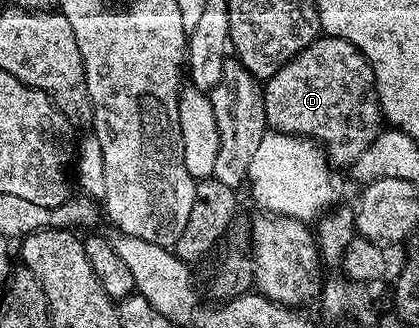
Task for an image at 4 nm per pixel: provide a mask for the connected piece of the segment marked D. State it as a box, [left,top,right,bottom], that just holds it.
[263,37,383,169]

